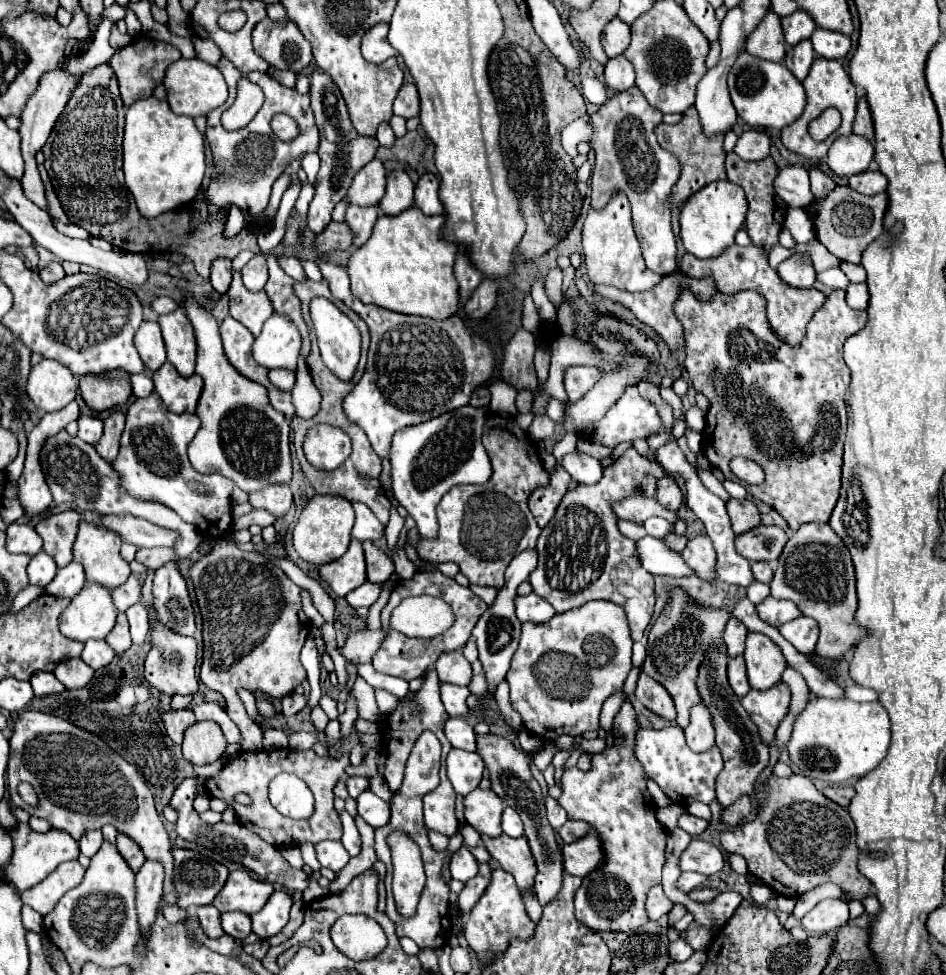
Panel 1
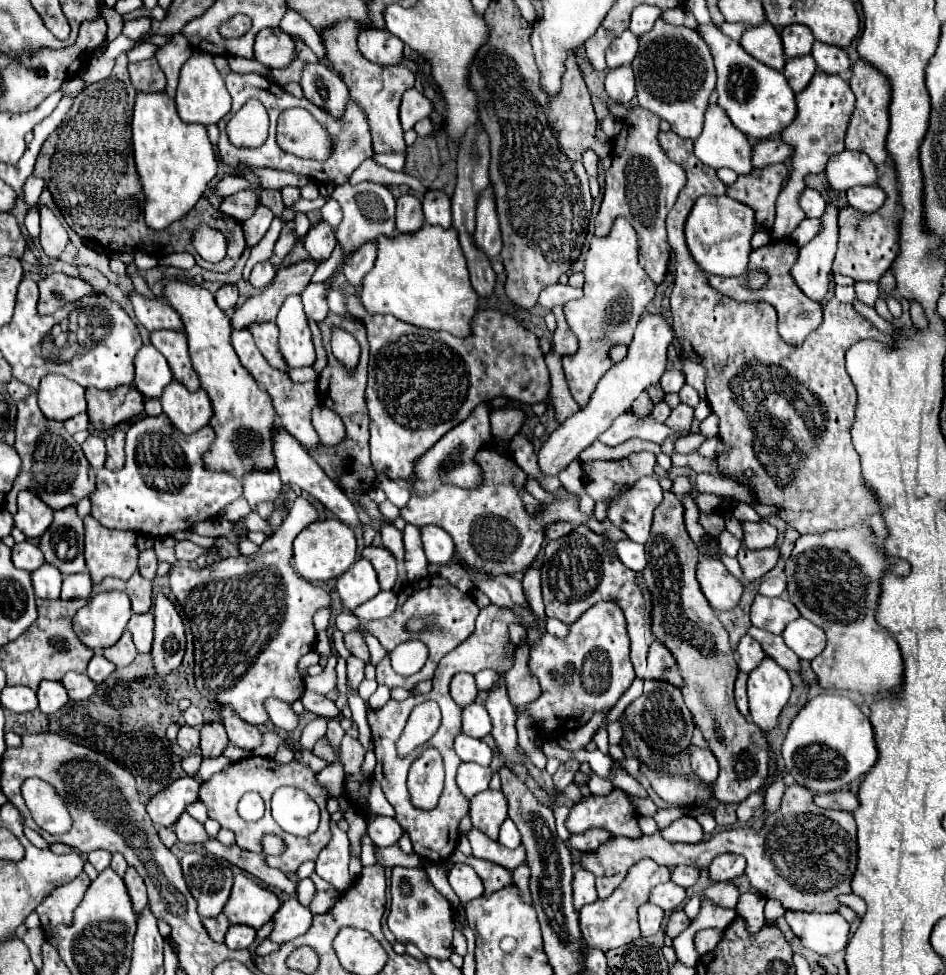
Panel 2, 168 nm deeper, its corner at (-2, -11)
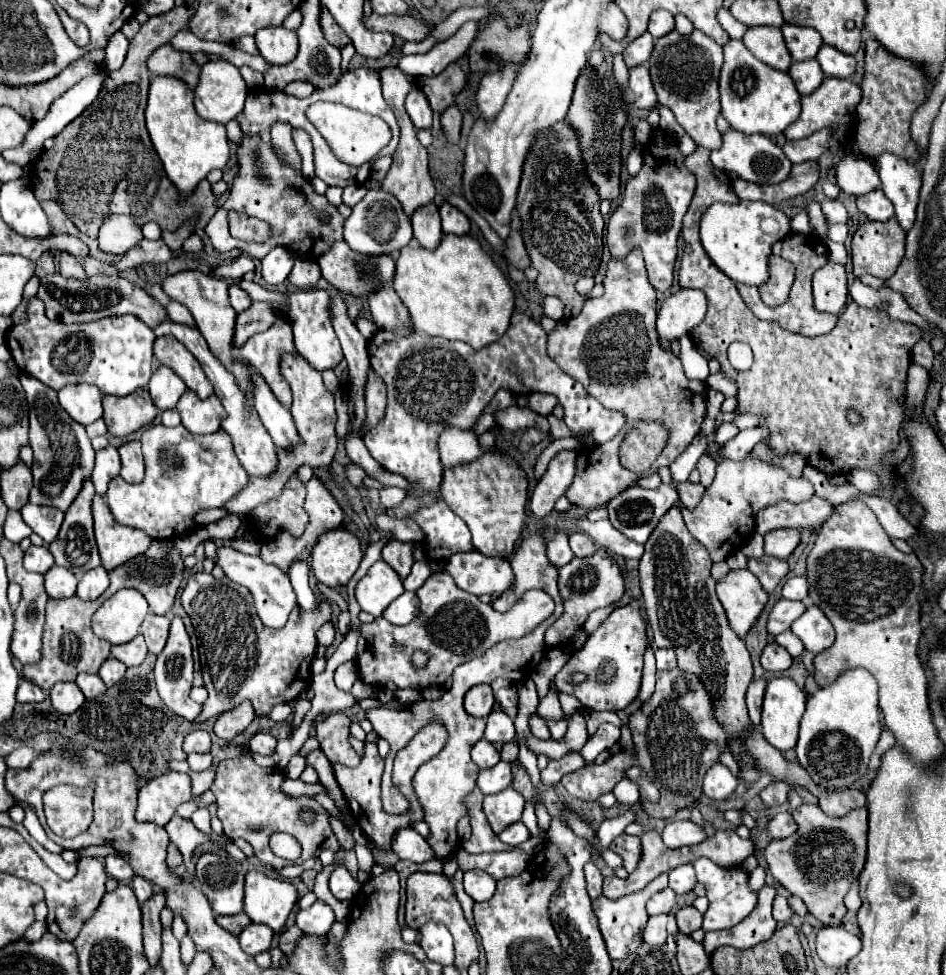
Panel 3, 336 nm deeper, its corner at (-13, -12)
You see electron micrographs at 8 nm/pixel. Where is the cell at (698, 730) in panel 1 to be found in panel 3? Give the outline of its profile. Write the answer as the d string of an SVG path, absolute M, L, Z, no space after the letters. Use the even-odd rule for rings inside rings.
M717 763L717 765L713 765L713 767L707 771L705 783L703 783L703 793L705 793L709 799L713 799L713 801L723 801L723 799L727 799L735 789L737 789L737 779L733 777L733 773L731 773L725 765Z

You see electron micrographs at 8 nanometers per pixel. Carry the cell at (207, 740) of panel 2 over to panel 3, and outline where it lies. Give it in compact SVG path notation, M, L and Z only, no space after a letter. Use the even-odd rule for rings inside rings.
M243 701L235 709L225 711L225 713L221 713L217 717L217 721L215 721L215 735L221 737L221 739L231 741L233 737L241 735L255 717L257 715L253 713L253 705L249 705L249 701Z

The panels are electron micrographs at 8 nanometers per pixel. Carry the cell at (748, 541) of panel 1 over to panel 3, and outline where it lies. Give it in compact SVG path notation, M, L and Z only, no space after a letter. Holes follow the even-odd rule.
M763 555L759 559L749 559L749 571L759 579L761 587L767 593L771 593L781 583L781 579L789 573L789 565L783 559Z

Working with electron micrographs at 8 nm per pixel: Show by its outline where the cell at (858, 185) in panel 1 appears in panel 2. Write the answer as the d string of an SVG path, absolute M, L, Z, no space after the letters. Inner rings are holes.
M856 186L856 188L850 188L846 192L848 196L848 204L854 206L856 210L860 212L876 212L884 200L886 200L886 192L880 188L880 186Z

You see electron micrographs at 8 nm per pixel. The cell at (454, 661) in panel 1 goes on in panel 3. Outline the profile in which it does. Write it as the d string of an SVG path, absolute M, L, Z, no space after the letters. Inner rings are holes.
M475 685L465 695L465 709L473 717L481 717L481 719L489 717L489 713L493 711L493 703L495 699L489 685Z

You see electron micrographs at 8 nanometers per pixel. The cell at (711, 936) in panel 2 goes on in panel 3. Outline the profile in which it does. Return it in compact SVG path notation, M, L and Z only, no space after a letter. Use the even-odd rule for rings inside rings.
M763 885L759 893L759 903L745 921L725 931L705 933L705 939L703 939L705 951L713 953L721 945L733 945L737 949L747 949L751 945L767 941L777 927L775 919L771 917L773 897L775 897L775 889L769 885Z

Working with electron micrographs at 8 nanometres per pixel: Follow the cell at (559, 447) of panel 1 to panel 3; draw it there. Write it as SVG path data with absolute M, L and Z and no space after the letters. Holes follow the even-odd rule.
M573 533L569 535L569 545L573 549L573 553L577 557L591 557L593 551L597 551L597 547L593 545L593 541L589 541L589 537L585 533Z

